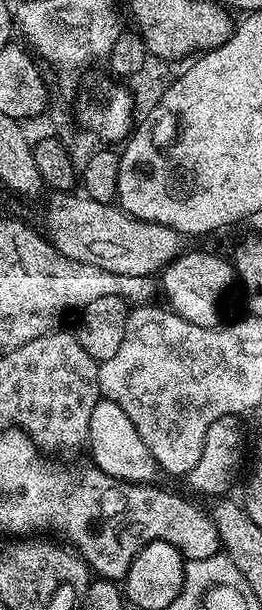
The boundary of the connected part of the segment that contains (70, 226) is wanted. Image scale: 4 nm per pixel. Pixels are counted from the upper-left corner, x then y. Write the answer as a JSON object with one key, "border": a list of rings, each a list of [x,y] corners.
{"border":[[[55,195],[47,205],[47,229],[55,250],[74,261],[99,265],[117,275],[150,277],[162,274],[174,257],[184,252],[184,234],[161,223],[149,223],[130,217],[118,204],[97,203],[86,195]]]}

